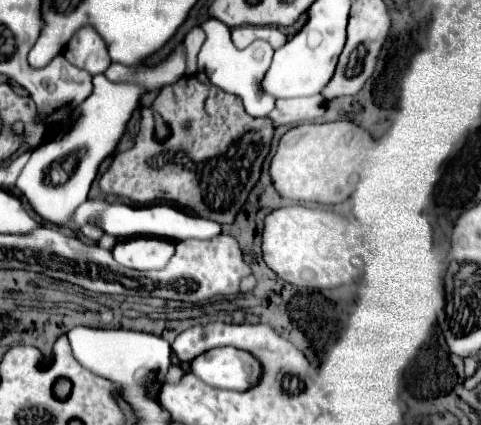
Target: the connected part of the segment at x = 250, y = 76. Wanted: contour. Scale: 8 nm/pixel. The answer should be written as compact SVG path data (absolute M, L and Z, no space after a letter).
M208 19L201 24L203 30L212 30L211 37L205 43L205 53L198 54L198 67L206 72L210 82L226 92L232 92L242 98L244 108L250 116L262 118L268 116L274 108L274 98L268 98L264 90L260 90L260 78L264 78L272 56L274 48L266 40L254 40L248 48L238 50L231 40L231 30L228 26L217 19Z

